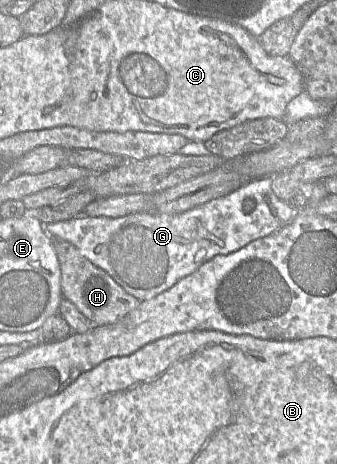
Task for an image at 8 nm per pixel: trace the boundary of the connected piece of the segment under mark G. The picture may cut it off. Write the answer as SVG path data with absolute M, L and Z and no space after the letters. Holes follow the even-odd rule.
M265 176L251 180L234 192L179 214L137 212L115 218L88 216L50 223L44 227L52 239L61 239L74 245L82 256L108 273L128 294L142 302L171 288L216 255L239 250L254 240L280 230L292 221L300 209L292 207L273 193L272 179L273 176ZM249 198L255 200L256 207L246 213L243 205Z

